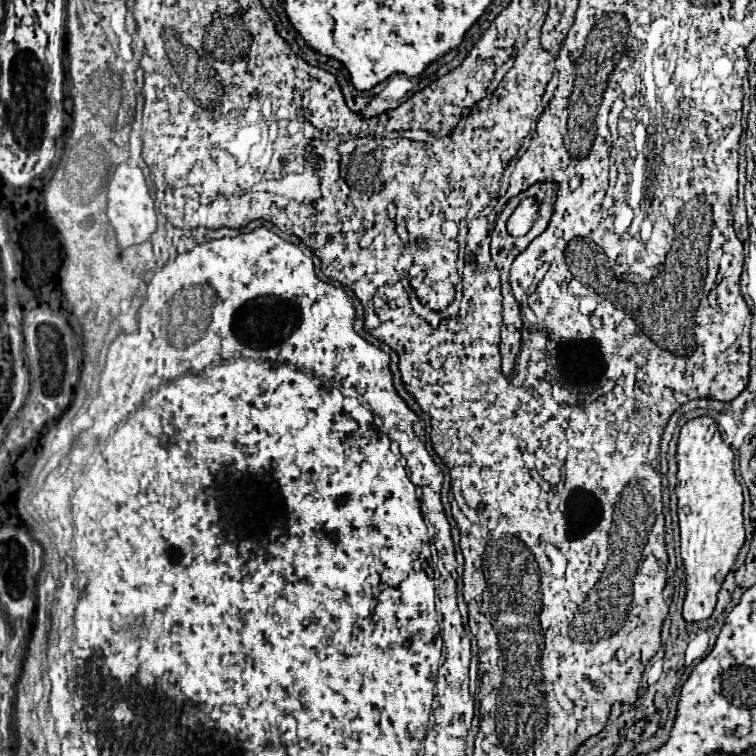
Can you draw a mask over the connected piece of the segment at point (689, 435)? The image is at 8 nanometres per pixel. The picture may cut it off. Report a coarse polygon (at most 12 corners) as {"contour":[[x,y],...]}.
{"contour":[[714,418],[678,438],[684,620],[708,620],[742,544]]}

